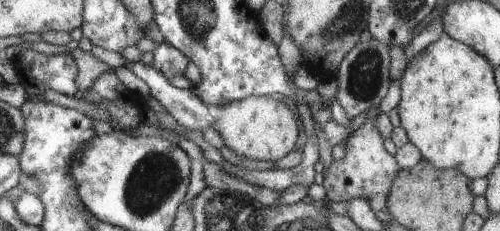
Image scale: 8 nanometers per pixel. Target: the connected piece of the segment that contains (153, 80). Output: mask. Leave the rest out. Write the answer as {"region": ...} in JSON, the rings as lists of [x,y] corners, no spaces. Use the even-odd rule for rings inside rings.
{"region":[[[132,62],[129,66],[123,66],[129,68],[139,79],[142,79],[146,86],[150,89],[150,95],[155,97],[163,105],[164,109],[171,114],[171,117],[183,125],[183,127],[188,127],[189,129],[205,129],[206,127],[214,127],[215,119],[211,113],[209,113],[209,107],[206,103],[196,94],[193,93],[190,89],[181,89],[175,87],[160,71],[155,69],[155,66],[149,65],[146,66],[139,62]]]}

